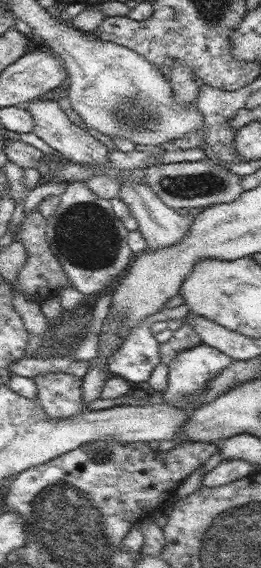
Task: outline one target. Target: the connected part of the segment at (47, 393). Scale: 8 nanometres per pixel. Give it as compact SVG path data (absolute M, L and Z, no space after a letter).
M55 372L32 378L38 388L38 401L52 419L84 413L83 379L74 373Z

